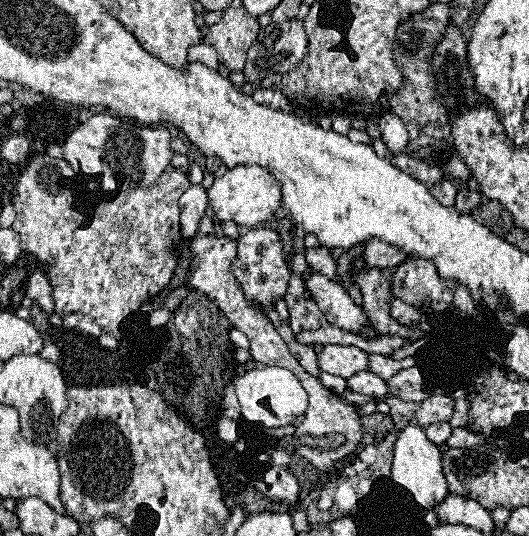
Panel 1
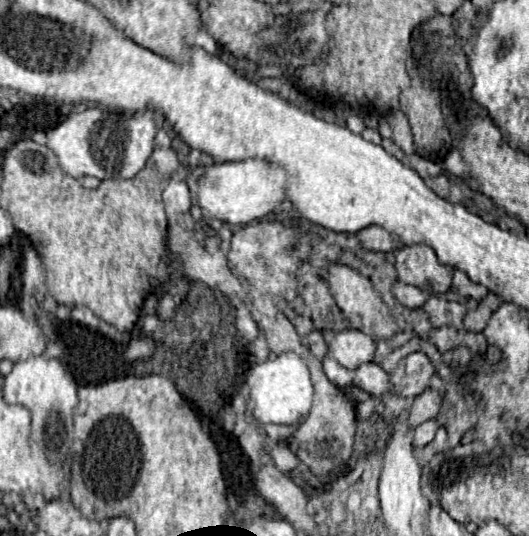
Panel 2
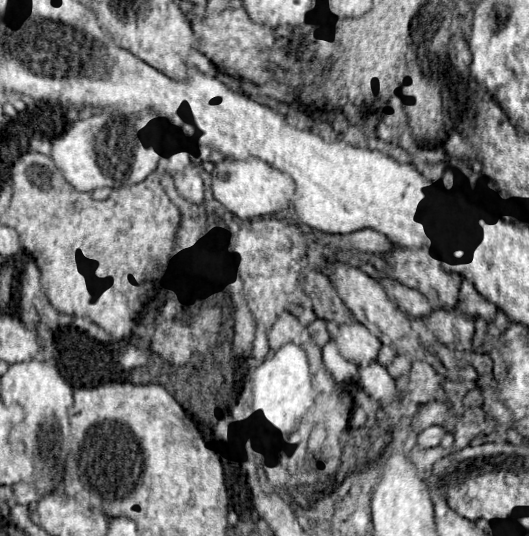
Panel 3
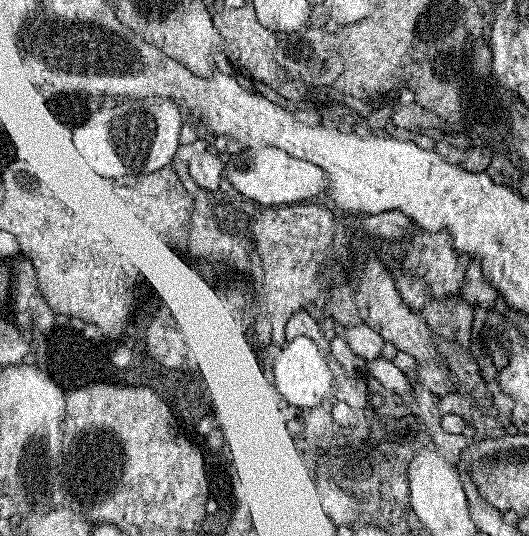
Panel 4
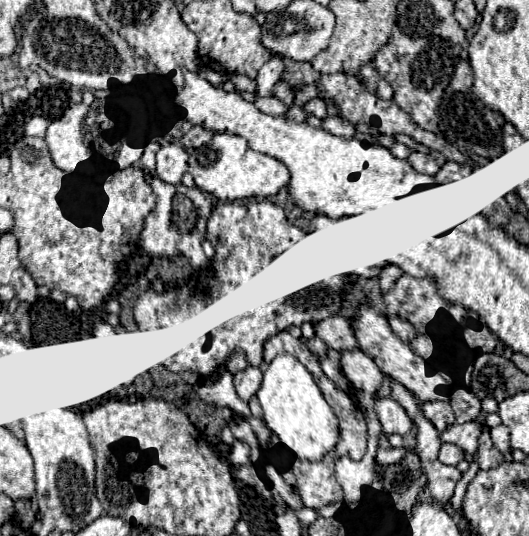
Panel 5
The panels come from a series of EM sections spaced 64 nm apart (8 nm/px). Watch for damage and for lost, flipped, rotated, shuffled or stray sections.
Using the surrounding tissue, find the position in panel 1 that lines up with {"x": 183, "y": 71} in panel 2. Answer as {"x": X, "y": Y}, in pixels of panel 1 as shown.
{"x": 191, "y": 86}

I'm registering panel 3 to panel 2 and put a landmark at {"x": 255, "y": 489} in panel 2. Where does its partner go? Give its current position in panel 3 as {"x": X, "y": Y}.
{"x": 251, "y": 504}

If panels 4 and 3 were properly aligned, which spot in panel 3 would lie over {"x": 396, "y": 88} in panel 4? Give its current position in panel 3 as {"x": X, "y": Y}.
{"x": 388, "y": 90}

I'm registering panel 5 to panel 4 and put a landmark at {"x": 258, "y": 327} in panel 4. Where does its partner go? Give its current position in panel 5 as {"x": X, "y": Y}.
{"x": 231, "y": 348}

